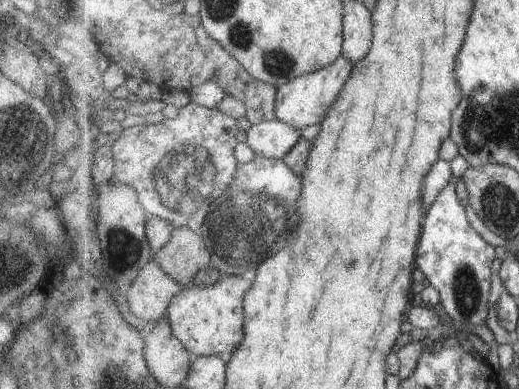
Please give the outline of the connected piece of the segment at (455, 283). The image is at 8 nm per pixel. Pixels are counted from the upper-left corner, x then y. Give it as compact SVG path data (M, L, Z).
M448 184L423 219L423 232L414 264L430 285L440 291L440 306L453 320L457 329L467 332L476 325L486 323L494 259L496 247L482 239L482 235L472 227L455 185Z

